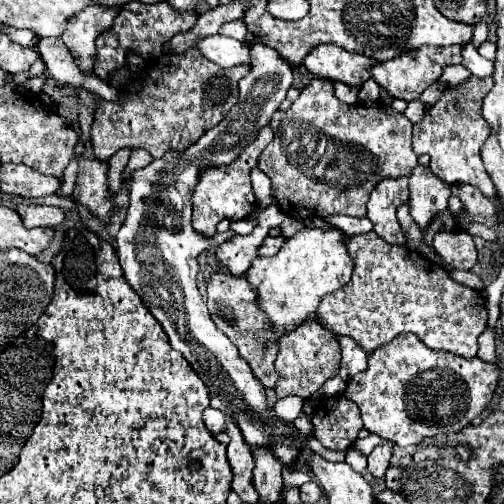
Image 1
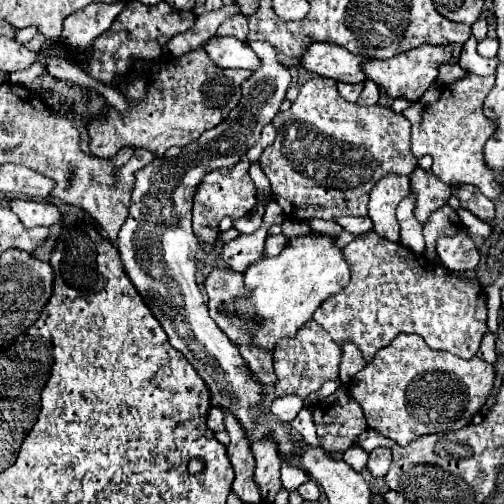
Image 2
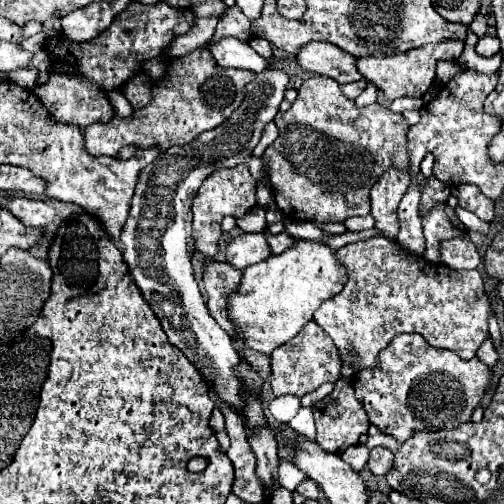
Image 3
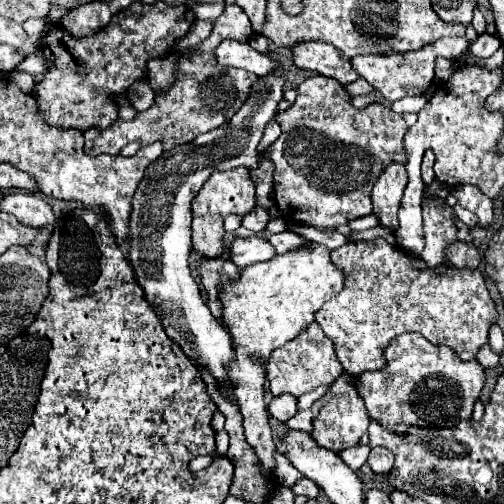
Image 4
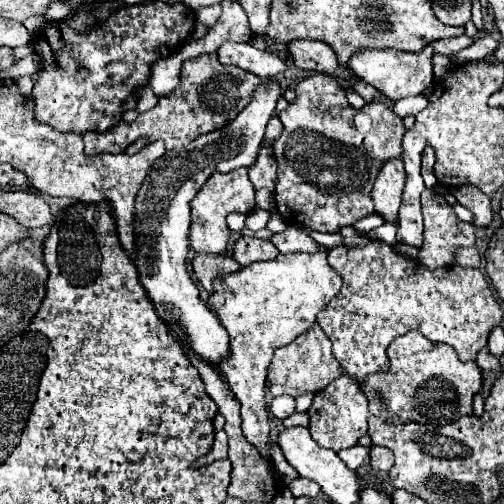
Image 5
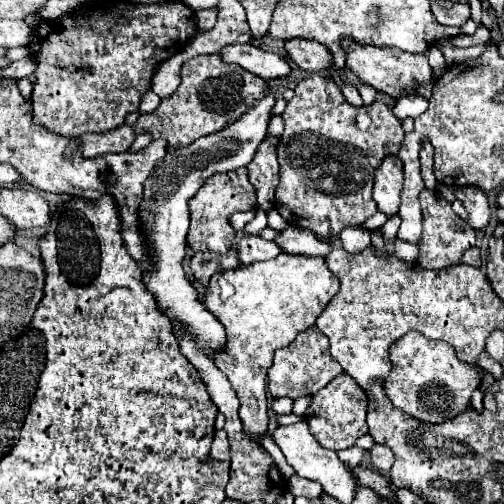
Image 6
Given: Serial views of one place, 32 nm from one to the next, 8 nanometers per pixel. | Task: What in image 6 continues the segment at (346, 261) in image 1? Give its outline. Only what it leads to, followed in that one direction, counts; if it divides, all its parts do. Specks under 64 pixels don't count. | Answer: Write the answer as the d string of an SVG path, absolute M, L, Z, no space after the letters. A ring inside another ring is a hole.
M286 252L272 260L216 272L206 284L204 306L228 332L228 348L212 362L232 382L232 388L240 398L244 430L252 440L268 430L266 374L272 366L276 348L288 346L298 332L312 328L338 288L340 284L326 268L324 258Z

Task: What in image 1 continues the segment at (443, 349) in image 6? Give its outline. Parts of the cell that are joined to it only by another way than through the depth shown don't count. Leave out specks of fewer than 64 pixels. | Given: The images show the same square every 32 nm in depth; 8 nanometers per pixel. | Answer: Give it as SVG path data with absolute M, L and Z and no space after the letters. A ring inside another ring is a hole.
M400 334L376 348L368 368L350 378L346 396L360 406L364 428L398 446L418 444L428 436L466 428L492 400L500 370L480 358L460 358L432 350L412 334Z

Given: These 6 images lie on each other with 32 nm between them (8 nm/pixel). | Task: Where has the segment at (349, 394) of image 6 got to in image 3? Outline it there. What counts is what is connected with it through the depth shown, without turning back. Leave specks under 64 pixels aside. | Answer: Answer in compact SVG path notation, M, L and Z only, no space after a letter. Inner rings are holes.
M340 378L334 384L334 390L322 398L320 402L316 402L312 406L314 412L314 422L316 422L316 442L334 454L342 454L346 448L356 446L360 436L368 432L368 414L364 412L364 404L360 404L360 400L356 400L354 392L352 392L352 382L350 378Z

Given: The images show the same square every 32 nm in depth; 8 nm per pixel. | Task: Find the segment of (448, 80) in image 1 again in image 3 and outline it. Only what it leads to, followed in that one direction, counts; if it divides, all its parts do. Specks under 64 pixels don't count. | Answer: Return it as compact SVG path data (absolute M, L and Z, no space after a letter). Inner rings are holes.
M444 60L444 62L440 62L438 66L436 66L436 80L438 82L442 82L442 84L446 84L452 76L456 76L460 72L460 66L456 64L456 62L448 62L448 60Z

